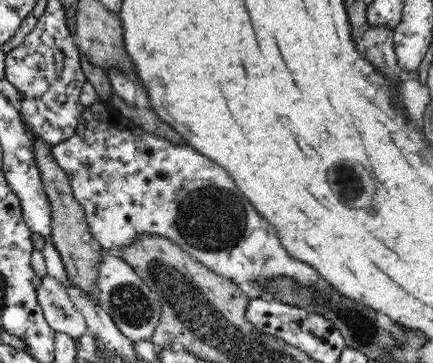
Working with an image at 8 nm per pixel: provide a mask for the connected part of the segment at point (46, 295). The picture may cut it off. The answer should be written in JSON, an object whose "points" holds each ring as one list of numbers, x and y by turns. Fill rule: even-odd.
{"points":[[49,275,40,278,37,297,44,317,55,333,68,335,74,340,89,332,85,317,81,315,81,311,77,309,59,280]]}

